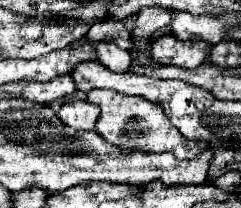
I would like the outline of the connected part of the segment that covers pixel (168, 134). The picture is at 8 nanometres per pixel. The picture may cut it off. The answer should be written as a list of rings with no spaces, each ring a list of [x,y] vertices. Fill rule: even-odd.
[[[93,88],[87,92],[87,100],[95,102],[101,108],[101,116],[95,124],[95,130],[111,144],[119,144],[119,148],[143,148],[143,152],[171,152],[175,156],[191,158],[203,152],[199,140],[187,140],[181,132],[167,120],[157,104],[143,100],[139,96],[127,96],[113,90]]]

